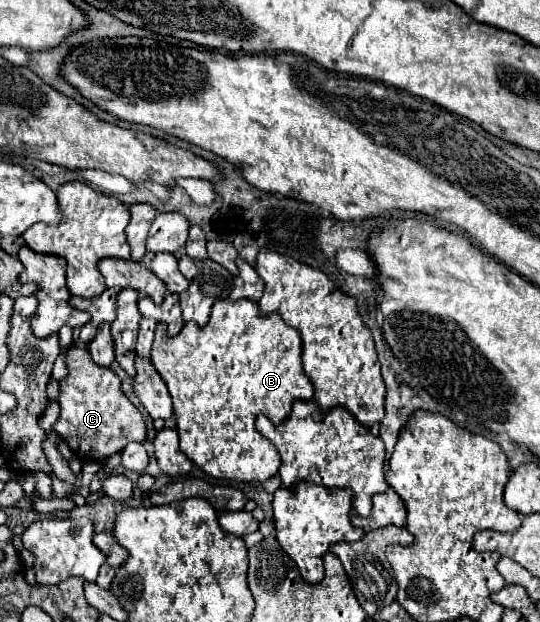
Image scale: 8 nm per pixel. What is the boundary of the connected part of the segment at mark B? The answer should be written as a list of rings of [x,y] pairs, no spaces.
[[[223,299],[213,305],[211,319],[205,327],[185,323],[179,335],[169,337],[165,333],[165,323],[157,323],[151,363],[167,383],[173,397],[181,451],[207,475],[247,483],[267,481],[279,471],[279,453],[271,443],[263,443],[263,437],[257,437],[255,419],[257,415],[265,415],[271,423],[283,423],[289,417],[293,399],[307,401],[313,397],[313,385],[301,363],[301,335],[297,329],[289,327],[281,315],[271,313],[267,317],[259,317],[257,303],[249,299]]]

